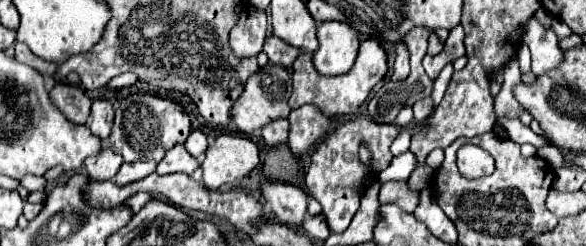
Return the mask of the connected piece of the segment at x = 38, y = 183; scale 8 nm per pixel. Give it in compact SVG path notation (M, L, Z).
M27 175L27 177L21 179L21 185L23 185L25 189L29 189L31 193L33 193L33 191L41 191L41 193L45 193L47 181L45 181L45 177L33 177L33 175Z

